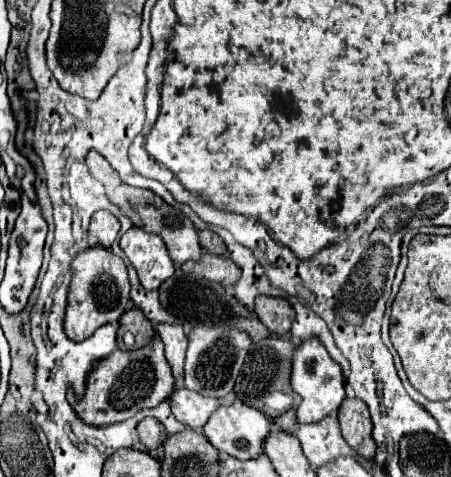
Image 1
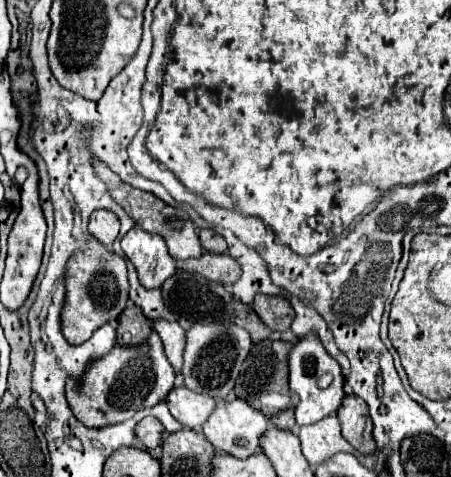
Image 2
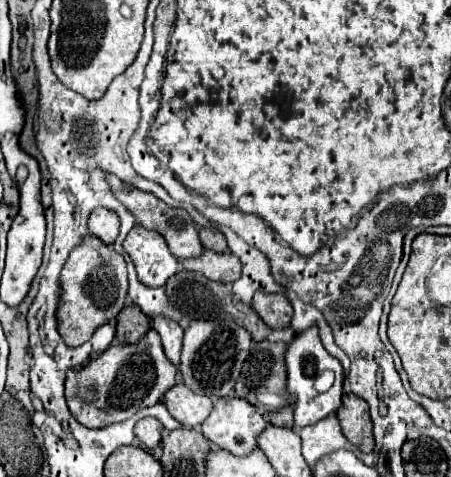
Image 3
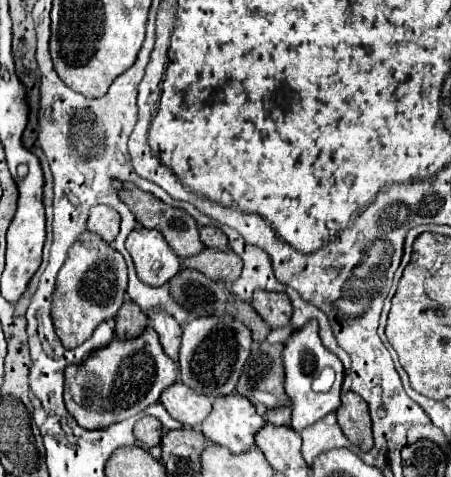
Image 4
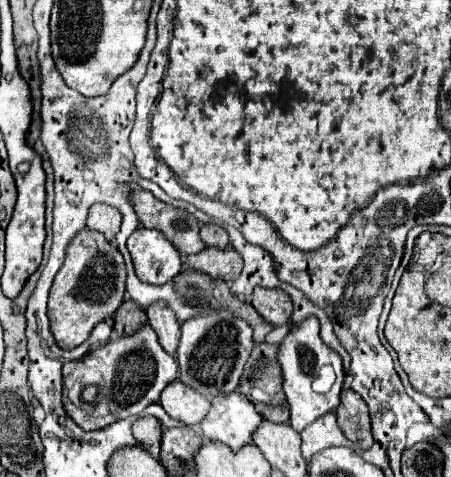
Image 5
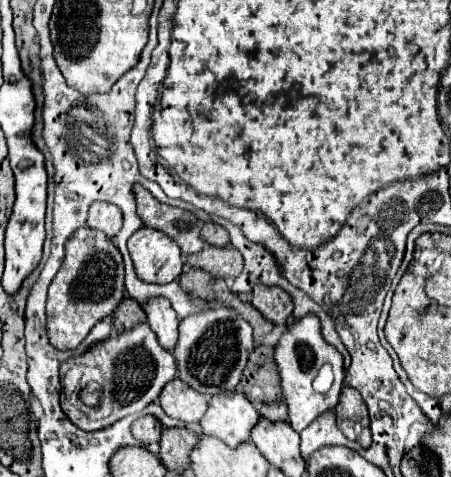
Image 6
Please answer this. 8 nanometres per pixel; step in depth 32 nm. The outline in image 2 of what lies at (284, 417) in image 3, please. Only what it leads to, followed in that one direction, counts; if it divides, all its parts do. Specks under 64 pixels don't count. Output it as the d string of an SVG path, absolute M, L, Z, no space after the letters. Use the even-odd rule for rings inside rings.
M288 408L284 412L278 412L276 416L270 418L270 422L276 426L276 428L286 428L286 430L294 430L294 410Z

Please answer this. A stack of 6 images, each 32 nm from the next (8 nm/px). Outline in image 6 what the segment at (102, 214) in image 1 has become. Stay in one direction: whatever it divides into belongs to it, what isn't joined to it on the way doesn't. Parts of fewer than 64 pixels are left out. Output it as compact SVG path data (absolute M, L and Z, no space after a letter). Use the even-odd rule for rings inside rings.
M94 202L88 210L88 226L100 228L108 234L108 238L114 238L122 226L122 212L114 204Z

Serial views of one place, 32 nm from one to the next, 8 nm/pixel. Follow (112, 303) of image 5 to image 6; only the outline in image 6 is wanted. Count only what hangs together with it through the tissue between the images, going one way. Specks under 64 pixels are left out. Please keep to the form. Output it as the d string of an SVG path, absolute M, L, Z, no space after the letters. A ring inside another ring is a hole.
M90 226L78 228L66 242L64 262L48 286L46 324L48 340L58 350L76 348L90 328L104 316L110 316L122 300L124 290L124 264L120 250L102 232Z

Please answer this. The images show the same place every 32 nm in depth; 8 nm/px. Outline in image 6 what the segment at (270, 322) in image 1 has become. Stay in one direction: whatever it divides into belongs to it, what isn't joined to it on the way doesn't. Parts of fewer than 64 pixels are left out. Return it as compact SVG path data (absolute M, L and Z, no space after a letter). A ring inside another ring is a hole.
M258 284L252 290L252 304L274 324L286 324L292 316L292 298L280 286Z

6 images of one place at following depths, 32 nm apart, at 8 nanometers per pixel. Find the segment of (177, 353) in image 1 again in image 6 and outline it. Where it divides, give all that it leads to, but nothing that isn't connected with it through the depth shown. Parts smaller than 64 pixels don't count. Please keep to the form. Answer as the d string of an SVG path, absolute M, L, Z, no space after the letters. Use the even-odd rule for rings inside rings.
M152 298L144 304L144 312L146 312L150 328L158 336L158 342L164 348L168 348L168 352L172 352L172 346L176 346L178 318L170 302L166 298Z

